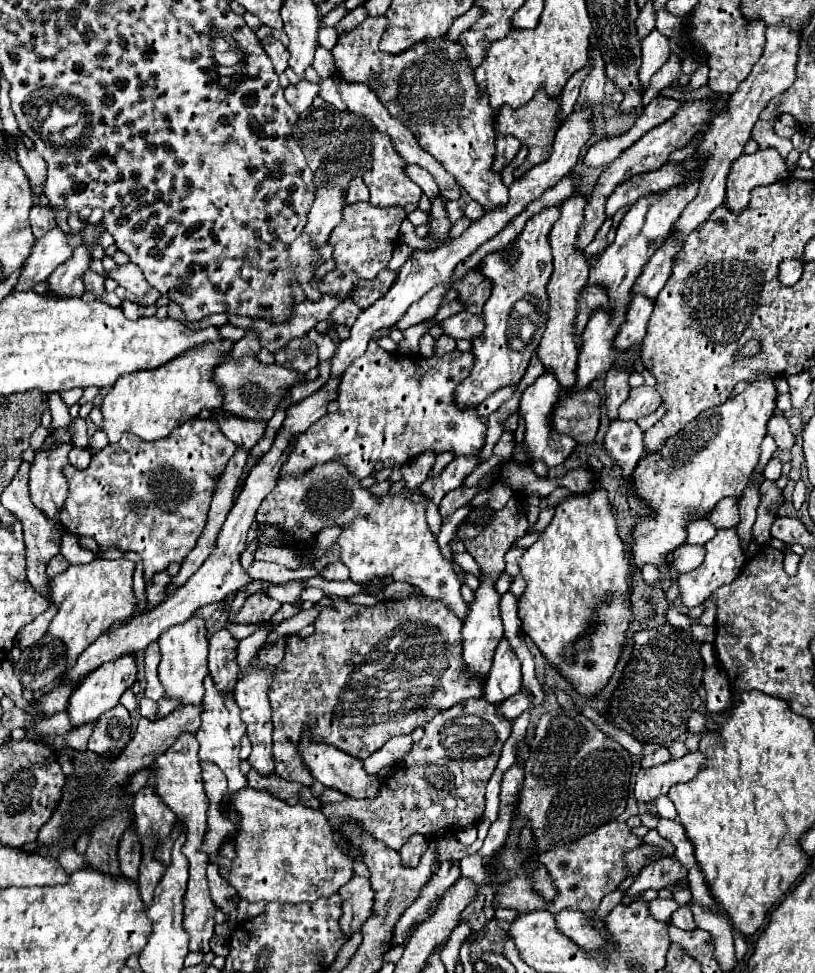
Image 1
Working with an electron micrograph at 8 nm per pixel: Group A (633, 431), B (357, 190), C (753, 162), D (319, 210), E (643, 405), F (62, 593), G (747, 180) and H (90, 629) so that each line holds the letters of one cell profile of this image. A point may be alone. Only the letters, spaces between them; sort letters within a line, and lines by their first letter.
A
B
C G
D
E
F H

